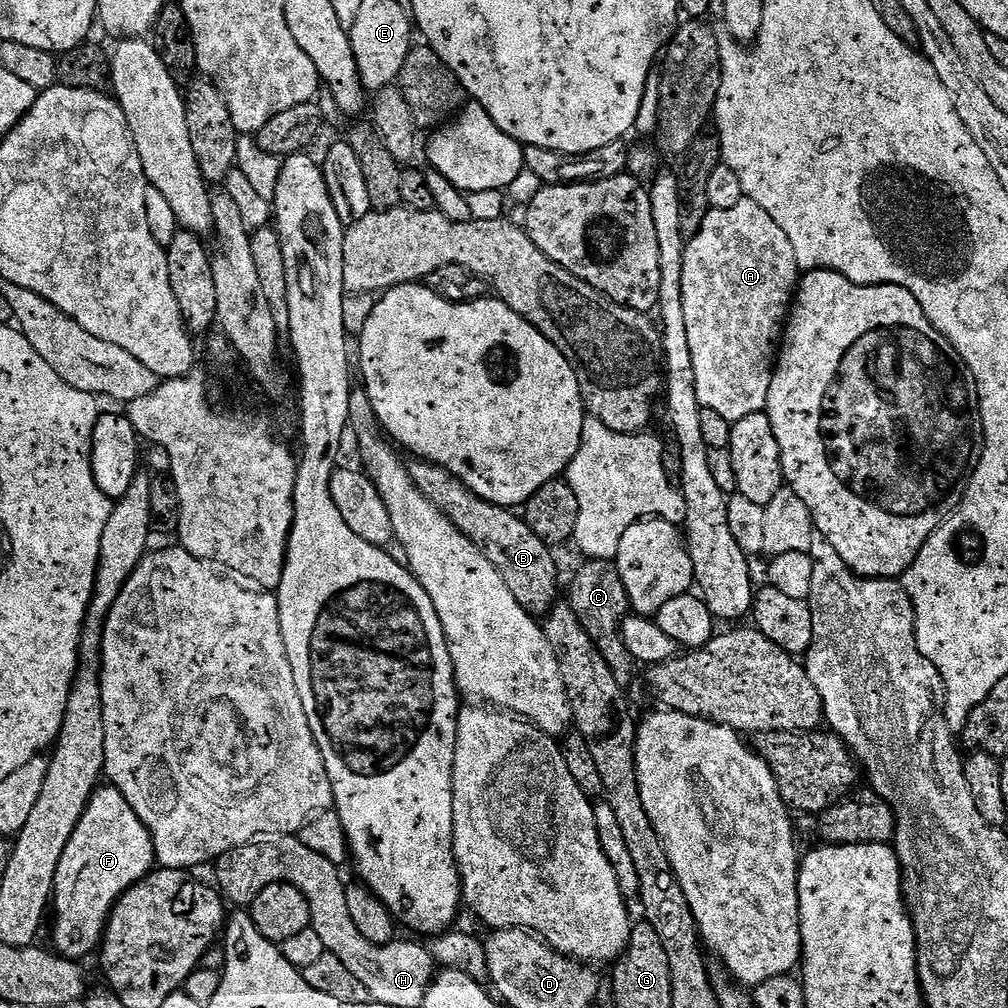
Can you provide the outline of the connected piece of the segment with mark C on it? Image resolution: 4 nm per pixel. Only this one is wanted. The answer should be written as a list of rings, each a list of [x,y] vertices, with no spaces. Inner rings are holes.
[[[588,558],[583,563],[572,580],[572,609],[574,614],[578,614],[578,622],[582,622],[586,634],[590,634],[594,646],[598,646],[602,658],[606,658],[610,670],[614,670],[614,678],[618,678],[620,684],[631,685],[632,671],[637,671],[638,665],[632,659],[630,650],[626,650],[626,642],[620,633],[621,623],[630,614],[626,586],[622,584],[620,571],[612,560]]]

